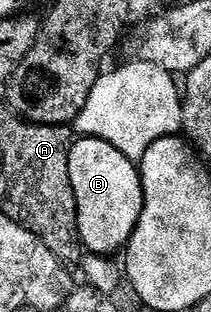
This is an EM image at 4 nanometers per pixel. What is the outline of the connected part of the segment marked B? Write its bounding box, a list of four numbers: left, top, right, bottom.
[69,136,145,255]

